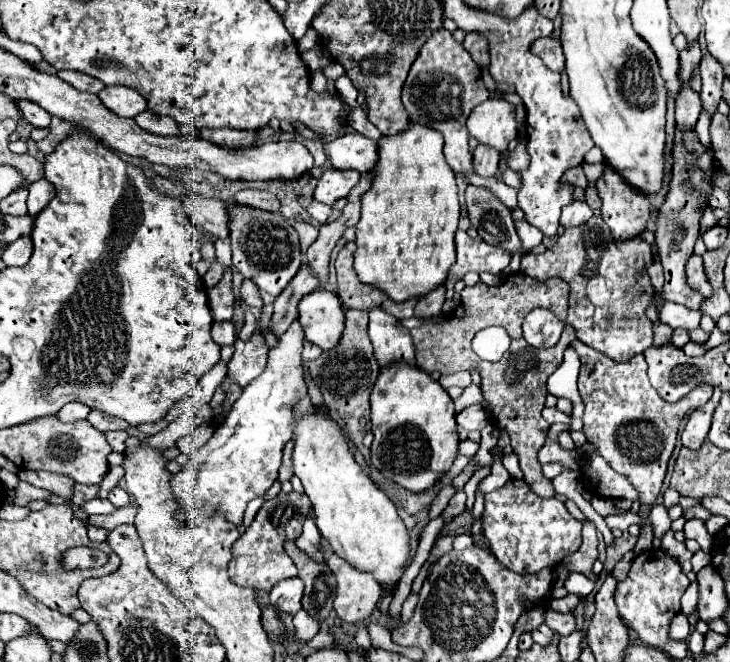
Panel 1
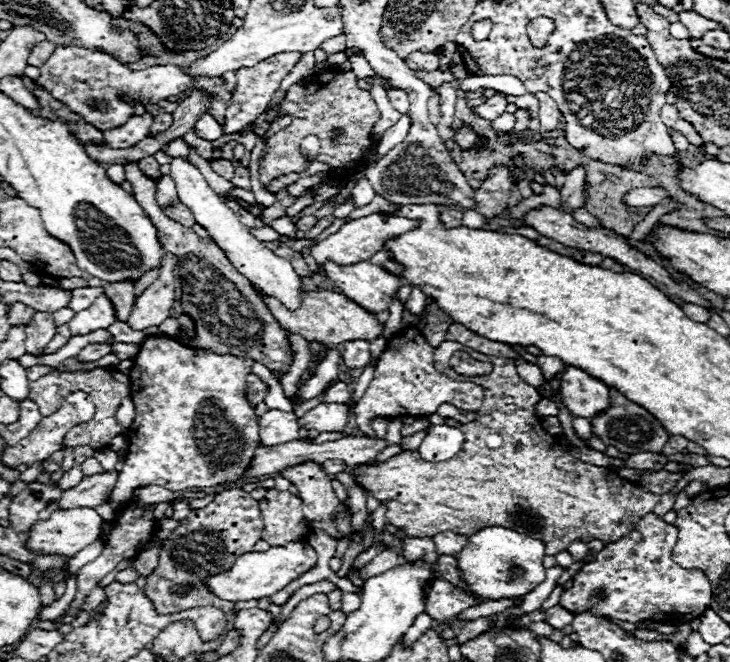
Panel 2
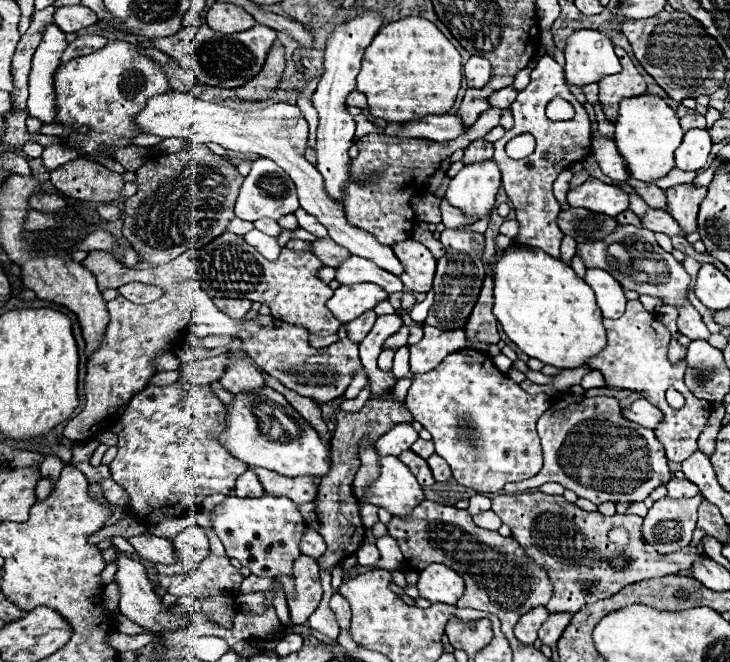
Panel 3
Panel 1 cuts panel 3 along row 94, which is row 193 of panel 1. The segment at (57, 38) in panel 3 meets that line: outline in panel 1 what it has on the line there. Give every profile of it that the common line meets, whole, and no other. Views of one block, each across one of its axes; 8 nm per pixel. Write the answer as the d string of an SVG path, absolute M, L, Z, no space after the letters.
M40 178L32 186L28 186L28 190L28 214L38 216L40 210L54 198L54 186L46 178Z

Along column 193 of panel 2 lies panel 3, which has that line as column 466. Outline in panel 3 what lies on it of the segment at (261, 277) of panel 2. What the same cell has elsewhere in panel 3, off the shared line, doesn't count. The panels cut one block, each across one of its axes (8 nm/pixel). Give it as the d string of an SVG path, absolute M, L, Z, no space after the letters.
M484 160L484 162L476 162L476 164L466 164L452 180L450 186L446 190L446 200L460 208L464 214L468 216L476 216L478 220L484 218L486 214L492 212L494 208L494 198L496 192L500 188L500 168L494 160Z

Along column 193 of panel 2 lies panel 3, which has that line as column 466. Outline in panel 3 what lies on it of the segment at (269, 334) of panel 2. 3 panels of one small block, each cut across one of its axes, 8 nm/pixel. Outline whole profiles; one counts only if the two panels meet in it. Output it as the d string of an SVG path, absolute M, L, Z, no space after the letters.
M446 228L440 236L440 242L444 244L446 254L438 258L438 268L434 276L434 306L430 308L430 314L424 324L444 328L444 330L464 328L484 280L484 266L482 266L484 234Z

